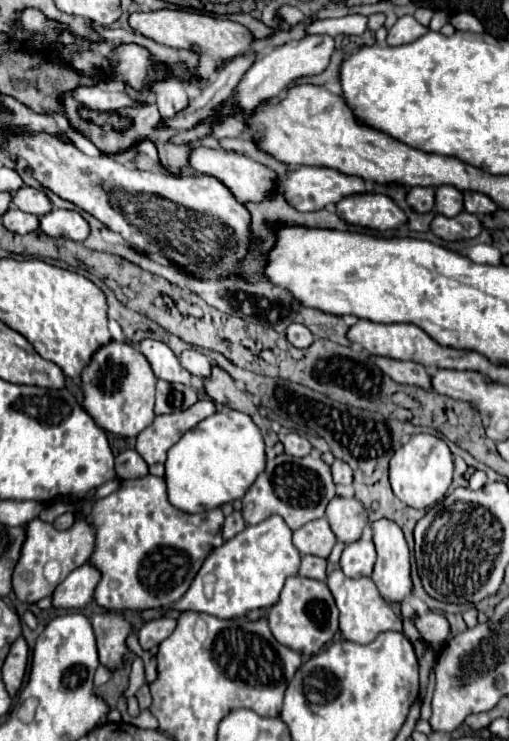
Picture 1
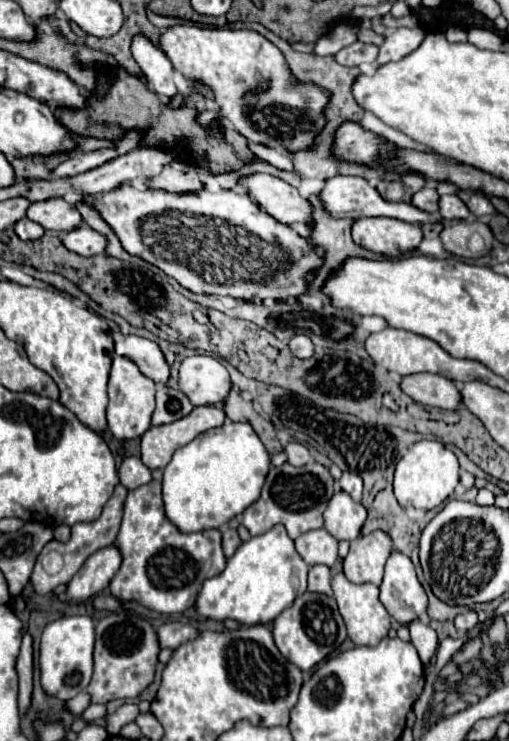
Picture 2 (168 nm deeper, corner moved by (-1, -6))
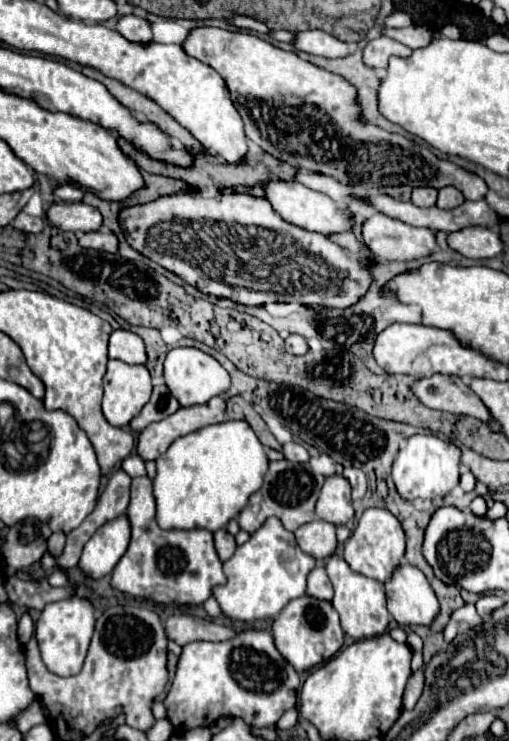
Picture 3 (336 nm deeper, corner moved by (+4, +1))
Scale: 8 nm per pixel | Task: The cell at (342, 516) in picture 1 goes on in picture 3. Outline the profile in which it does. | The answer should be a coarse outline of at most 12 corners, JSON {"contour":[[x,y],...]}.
{"contour":[[326,478],[316,502],[318,518],[346,524],[354,518],[350,484]]}

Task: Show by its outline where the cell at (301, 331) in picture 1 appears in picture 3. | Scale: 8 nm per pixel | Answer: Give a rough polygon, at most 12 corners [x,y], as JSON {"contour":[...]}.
{"contour":[[290,334],[286,350],[290,354],[306,354],[308,344],[302,336]]}

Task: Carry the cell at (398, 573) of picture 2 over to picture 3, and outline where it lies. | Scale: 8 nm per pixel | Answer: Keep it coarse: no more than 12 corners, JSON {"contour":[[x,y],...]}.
{"contour":[[412,564],[384,584],[402,626],[432,626],[440,604]]}

